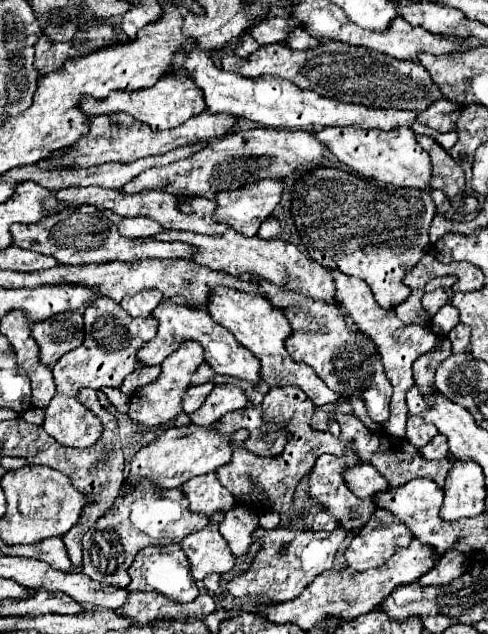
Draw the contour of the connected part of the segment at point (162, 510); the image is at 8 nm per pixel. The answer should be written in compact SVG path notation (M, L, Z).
M149 481L141 482L141 485L135 487L135 491L127 493L127 497L117 497L109 513L105 513L83 535L83 573L99 583L127 587L131 581L127 569L141 549L149 545L179 543L191 531L203 529L207 525L207 517L191 513L187 505L189 503L185 501L181 489L161 491Z

